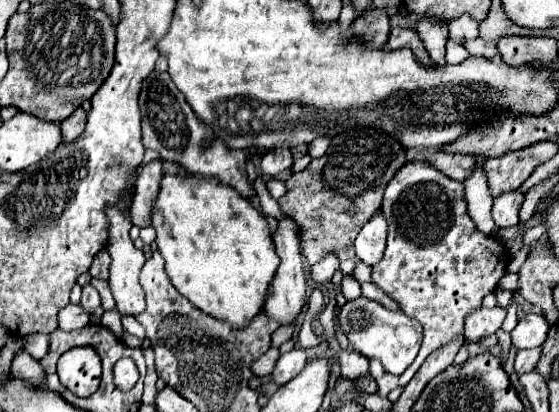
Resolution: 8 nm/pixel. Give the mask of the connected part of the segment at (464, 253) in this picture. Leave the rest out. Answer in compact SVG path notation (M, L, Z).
M420 160L406 162L390 180L390 184L384 190L382 212L388 220L388 246L382 260L376 266L372 266L372 282L380 290L384 290L406 316L416 318L424 328L424 340L420 352L416 360L406 368L404 374L394 376L386 372L378 360L370 362L370 376L378 384L378 394L388 396L388 392L394 390L396 386L406 386L410 382L410 378L416 374L416 370L422 366L422 362L430 352L450 342L454 336L462 334L464 316L480 308L482 298L494 292L500 278L506 274L506 266L500 264L508 260L508 252L498 238L486 236L478 232L478 228L474 228L474 222L470 220L466 210L466 196L464 196L462 182L442 176L436 168L430 168Z

